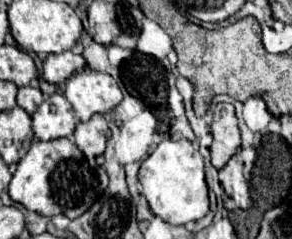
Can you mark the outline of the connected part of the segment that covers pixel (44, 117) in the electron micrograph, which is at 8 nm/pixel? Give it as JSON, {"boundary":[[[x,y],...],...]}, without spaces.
{"boundary":[[[55,93],[47,97],[33,113],[33,133],[41,141],[51,141],[59,137],[71,137],[77,125],[71,103]]]}

